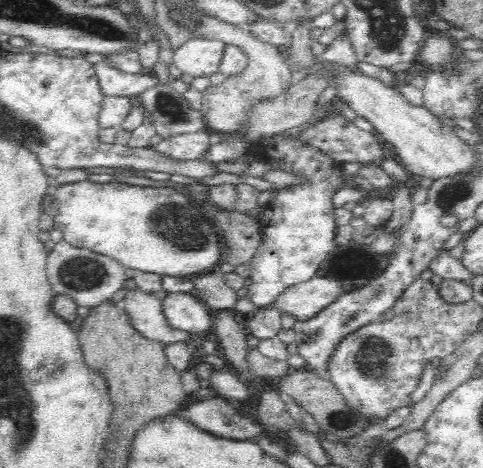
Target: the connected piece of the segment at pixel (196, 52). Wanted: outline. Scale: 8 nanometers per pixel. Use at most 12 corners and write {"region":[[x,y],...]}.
{"region":[[191,38],[174,50],[182,74],[219,72],[225,44]]}

